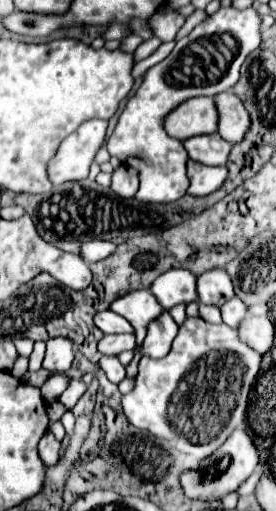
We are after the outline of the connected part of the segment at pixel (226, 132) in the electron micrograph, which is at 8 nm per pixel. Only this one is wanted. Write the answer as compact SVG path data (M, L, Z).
M231 92L215 96L215 104L219 108L219 136L231 144L237 144L251 128L249 112L245 110L243 102Z

